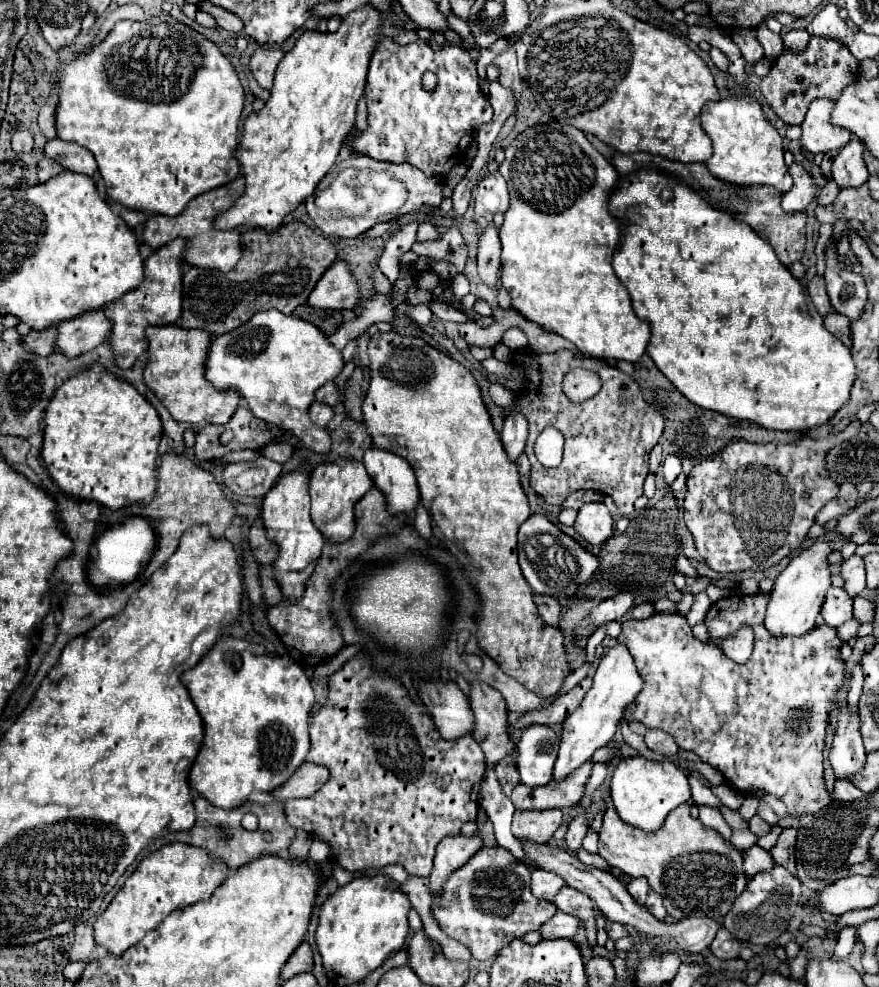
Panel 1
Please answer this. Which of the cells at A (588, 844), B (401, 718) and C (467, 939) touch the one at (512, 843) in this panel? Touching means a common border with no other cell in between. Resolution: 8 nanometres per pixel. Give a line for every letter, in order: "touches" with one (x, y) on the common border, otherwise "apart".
A: apart
B: touches (479, 788)
C: touches (514, 854)

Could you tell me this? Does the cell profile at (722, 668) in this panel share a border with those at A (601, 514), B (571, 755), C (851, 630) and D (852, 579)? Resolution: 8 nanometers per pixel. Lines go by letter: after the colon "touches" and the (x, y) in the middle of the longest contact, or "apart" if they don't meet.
A: apart
B: touches (638, 671)
C: touches (839, 635)
D: apart

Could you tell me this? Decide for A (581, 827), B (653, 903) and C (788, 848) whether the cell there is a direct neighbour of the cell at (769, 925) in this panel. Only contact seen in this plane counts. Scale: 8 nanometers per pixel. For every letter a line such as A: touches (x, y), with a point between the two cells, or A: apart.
A: apart
B: apart
C: touches (786, 867)

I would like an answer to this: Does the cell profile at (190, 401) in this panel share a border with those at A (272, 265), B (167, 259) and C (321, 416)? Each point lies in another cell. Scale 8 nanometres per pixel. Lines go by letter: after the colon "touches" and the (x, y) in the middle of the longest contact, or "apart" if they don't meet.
A: touches (195, 328)
B: touches (158, 325)
C: apart

